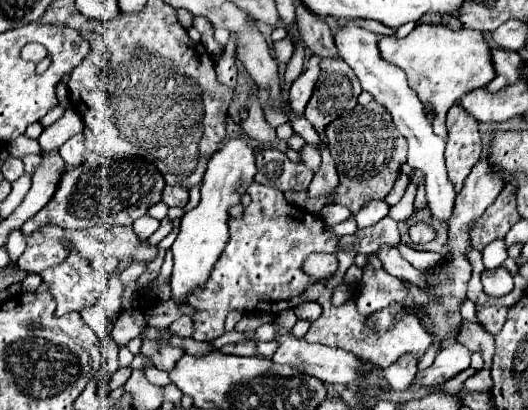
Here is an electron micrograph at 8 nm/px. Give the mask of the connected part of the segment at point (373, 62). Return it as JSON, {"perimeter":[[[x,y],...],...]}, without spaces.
{"perimeter":[[[354,24],[340,26],[340,30],[334,36],[334,42],[338,46],[338,54],[348,62],[348,66],[358,76],[362,90],[370,92],[374,96],[374,100],[390,112],[394,126],[408,140],[408,164],[422,170],[426,176],[428,208],[432,210],[432,214],[436,218],[448,220],[448,216],[452,214],[452,208],[454,208],[456,192],[454,192],[452,182],[446,176],[444,156],[446,140],[432,132],[432,124],[424,116],[424,104],[418,100],[414,90],[408,86],[404,70],[382,58],[380,50],[378,50],[378,36],[376,34],[362,30]]]}

